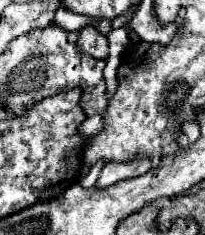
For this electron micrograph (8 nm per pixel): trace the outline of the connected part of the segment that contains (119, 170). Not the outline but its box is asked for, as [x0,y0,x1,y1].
[95,159,151,189]

